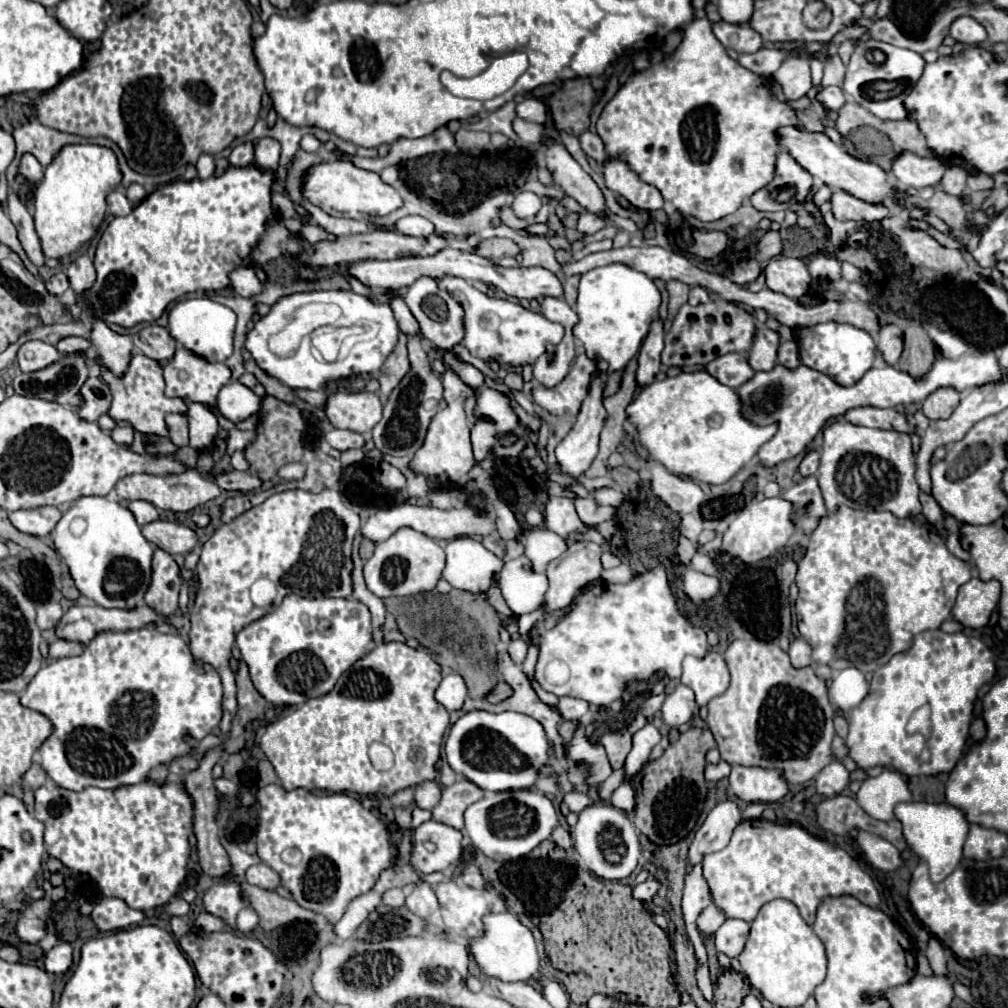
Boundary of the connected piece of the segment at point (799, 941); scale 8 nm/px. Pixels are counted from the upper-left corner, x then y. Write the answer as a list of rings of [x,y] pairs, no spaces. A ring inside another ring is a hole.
[[[774,899],[768,901],[752,921],[750,937],[744,951],[738,957],[740,969],[748,975],[752,987],[756,987],[764,999],[776,1007],[800,1007],[814,993],[814,989],[826,977],[826,951],[818,935],[812,931],[792,901]]]

